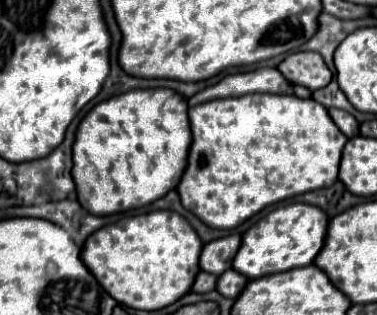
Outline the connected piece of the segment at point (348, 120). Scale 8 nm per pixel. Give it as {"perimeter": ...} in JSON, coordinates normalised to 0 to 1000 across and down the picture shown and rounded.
{"perimeter":[[[870,343],[870,362],[881,368],[886,394],[902,406],[907,425],[918,425],[923,438],[950,425],[950,387],[944,387],[944,375],[934,362],[923,362],[923,356],[902,349],[902,343]]]}

